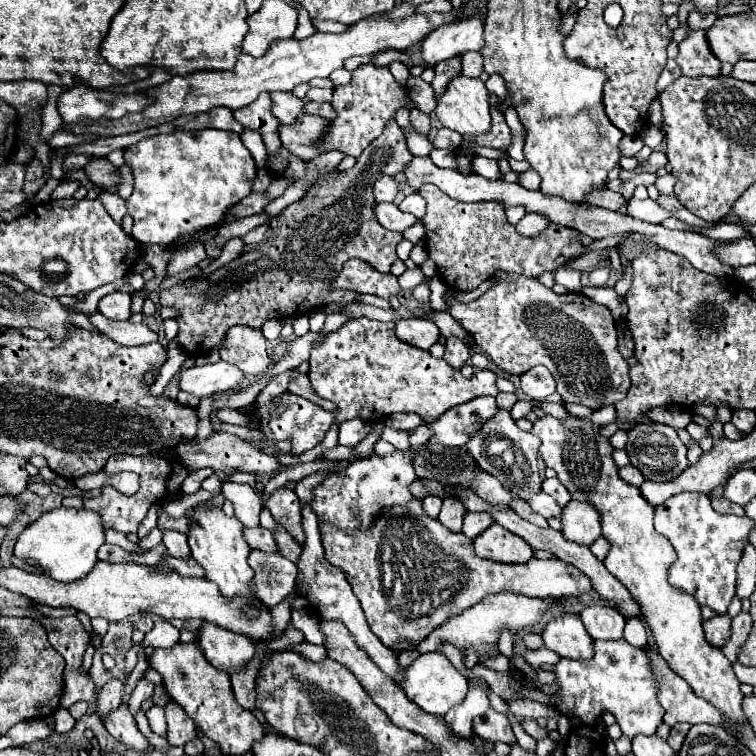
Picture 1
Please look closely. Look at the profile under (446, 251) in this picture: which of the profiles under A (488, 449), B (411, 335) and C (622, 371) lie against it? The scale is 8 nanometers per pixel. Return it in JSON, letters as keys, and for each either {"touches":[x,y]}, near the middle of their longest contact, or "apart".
{"A":"apart","B":"apart","C":{"touches":[513,272]}}

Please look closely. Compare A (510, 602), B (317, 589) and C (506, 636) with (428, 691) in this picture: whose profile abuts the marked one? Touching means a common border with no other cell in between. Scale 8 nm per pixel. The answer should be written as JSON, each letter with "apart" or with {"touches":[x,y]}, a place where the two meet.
{"A":{"touches":[427,652]},"B":{"touches":[405,676]},"C":"apart"}

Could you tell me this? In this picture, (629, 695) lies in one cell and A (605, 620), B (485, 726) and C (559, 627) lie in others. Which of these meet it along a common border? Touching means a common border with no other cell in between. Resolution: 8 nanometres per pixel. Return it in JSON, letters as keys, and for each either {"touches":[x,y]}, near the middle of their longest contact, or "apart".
{"A":{"touches":[607,639]},"B":"apart","C":{"touches":[581,658]}}

